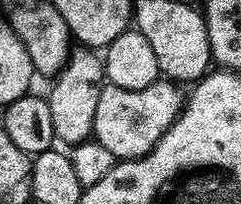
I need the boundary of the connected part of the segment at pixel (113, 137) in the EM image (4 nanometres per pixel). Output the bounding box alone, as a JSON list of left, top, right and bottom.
[93,77,185,161]

